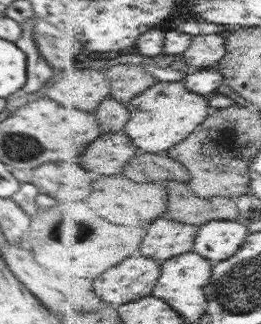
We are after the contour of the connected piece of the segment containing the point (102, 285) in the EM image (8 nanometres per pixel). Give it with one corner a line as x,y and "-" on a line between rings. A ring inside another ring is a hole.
128,258
95,280
96,295
112,306
129,304
151,296
163,276
163,262
148,258

